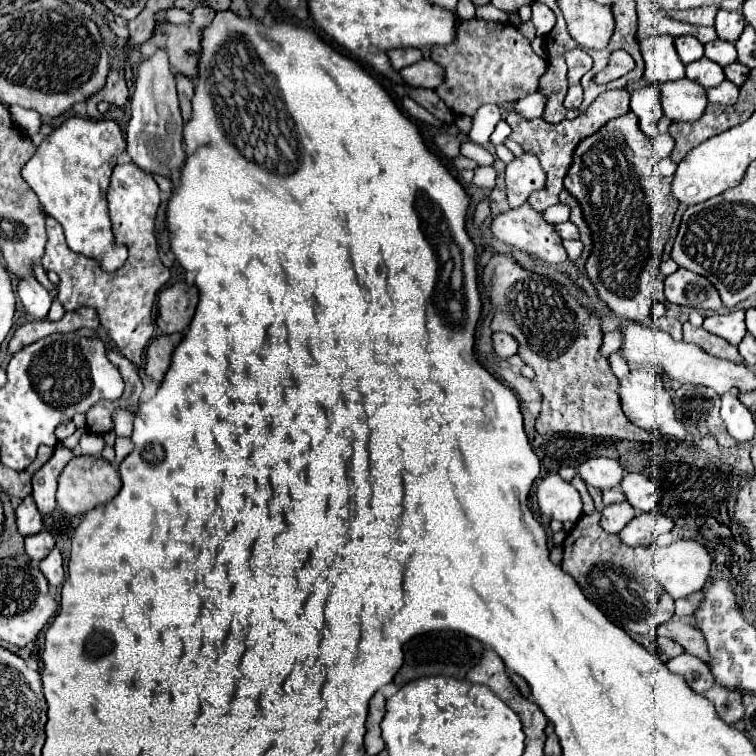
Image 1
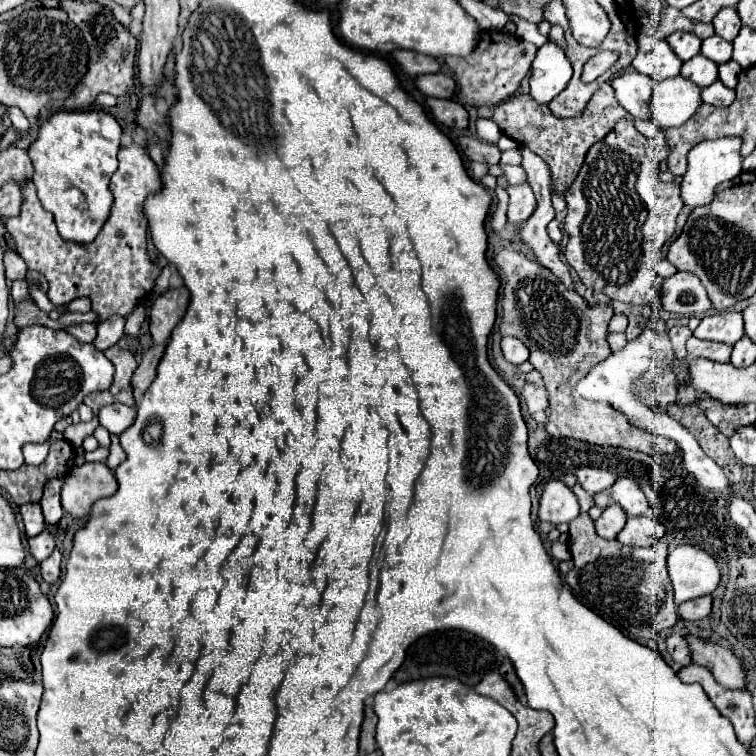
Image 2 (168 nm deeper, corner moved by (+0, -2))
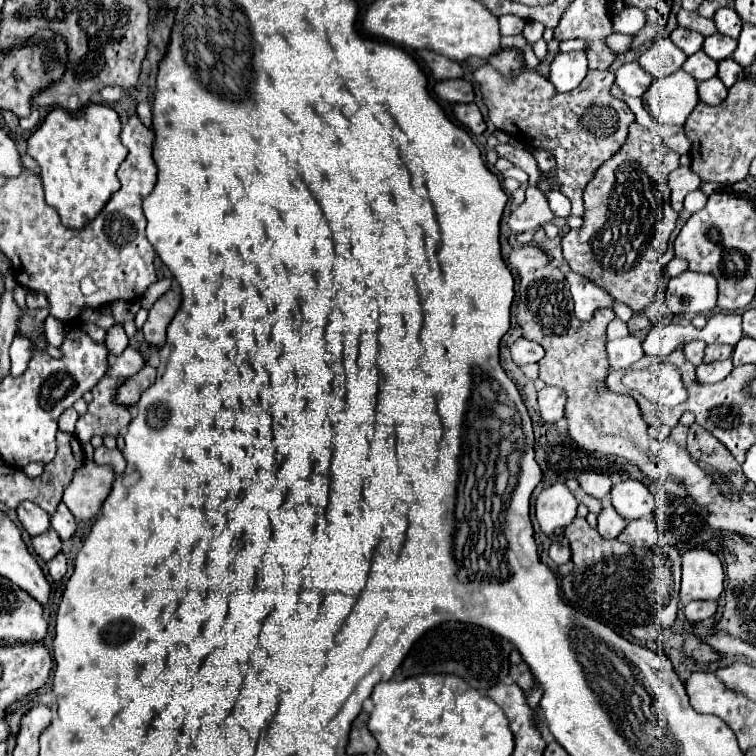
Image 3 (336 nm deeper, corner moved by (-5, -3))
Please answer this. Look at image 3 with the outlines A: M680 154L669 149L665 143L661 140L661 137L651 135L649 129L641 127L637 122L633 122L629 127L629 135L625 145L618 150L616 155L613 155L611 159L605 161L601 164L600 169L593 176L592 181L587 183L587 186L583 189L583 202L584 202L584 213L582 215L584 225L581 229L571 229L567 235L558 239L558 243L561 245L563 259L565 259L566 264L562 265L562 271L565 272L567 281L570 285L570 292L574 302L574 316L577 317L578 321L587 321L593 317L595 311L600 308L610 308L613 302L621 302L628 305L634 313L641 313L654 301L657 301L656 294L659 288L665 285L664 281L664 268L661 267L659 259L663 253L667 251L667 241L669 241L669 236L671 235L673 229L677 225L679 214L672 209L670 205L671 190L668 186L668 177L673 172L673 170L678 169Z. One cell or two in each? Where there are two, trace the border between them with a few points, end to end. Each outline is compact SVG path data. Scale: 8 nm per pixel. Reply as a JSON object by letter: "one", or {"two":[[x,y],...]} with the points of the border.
{"A":{"two":[[565,264],[574,272],[583,274],[598,287],[602,288],[614,301]]}}

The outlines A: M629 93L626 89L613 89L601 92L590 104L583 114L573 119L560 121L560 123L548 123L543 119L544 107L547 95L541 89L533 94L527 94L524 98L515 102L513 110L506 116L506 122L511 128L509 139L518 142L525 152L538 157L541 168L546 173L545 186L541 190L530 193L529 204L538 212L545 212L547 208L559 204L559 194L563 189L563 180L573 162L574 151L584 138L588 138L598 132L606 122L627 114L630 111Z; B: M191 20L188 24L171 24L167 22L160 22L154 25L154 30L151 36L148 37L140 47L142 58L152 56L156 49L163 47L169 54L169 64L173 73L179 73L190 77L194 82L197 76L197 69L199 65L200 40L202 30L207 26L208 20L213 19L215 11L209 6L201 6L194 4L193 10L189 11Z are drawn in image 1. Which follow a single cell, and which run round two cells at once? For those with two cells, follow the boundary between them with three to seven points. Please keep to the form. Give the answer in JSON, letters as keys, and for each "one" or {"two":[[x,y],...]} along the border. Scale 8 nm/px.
{"A":{"two":[[513,110],[528,119],[538,116],[542,117]]},"B":"one"}

